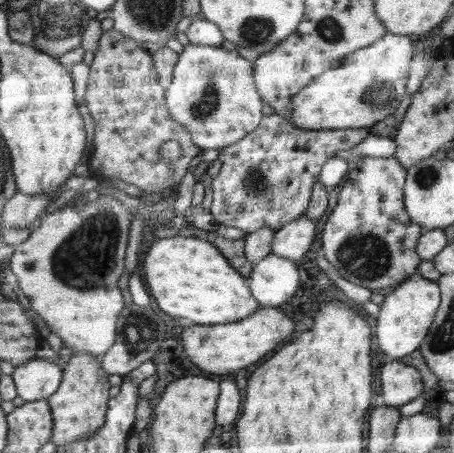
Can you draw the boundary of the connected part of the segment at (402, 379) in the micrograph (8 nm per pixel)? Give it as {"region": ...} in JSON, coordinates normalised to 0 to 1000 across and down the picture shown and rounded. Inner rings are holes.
{"region":[[[861,799],[839,812],[835,826],[839,874],[848,892],[859,898],[881,898],[934,865],[927,821],[905,808]]]}

